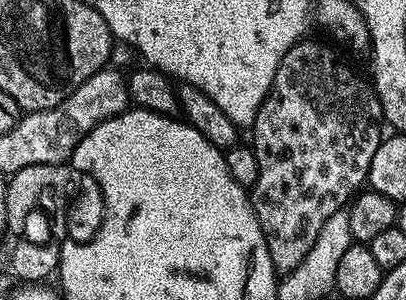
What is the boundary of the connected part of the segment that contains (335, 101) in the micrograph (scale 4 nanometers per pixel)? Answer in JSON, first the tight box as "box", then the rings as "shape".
{"box":[249,42,385,273],"shape":[[[297,42],[289,49],[289,53],[285,53],[285,57],[275,74],[271,91],[267,94],[267,99],[261,105],[253,124],[253,130],[255,130],[253,146],[255,156],[259,162],[259,176],[254,187],[250,188],[249,198],[252,207],[255,208],[257,221],[261,225],[261,233],[267,242],[269,257],[273,261],[276,272],[279,273],[295,271],[303,264],[309,249],[313,249],[313,241],[317,241],[317,233],[321,233],[321,225],[325,225],[325,221],[329,221],[329,217],[333,217],[333,213],[343,211],[351,203],[356,192],[367,183],[369,165],[373,165],[373,153],[377,153],[380,143],[385,138],[385,130],[383,131],[383,127],[385,128],[383,101],[376,95],[374,86],[368,80],[366,83],[361,76],[354,75],[325,44],[307,42]]]}

